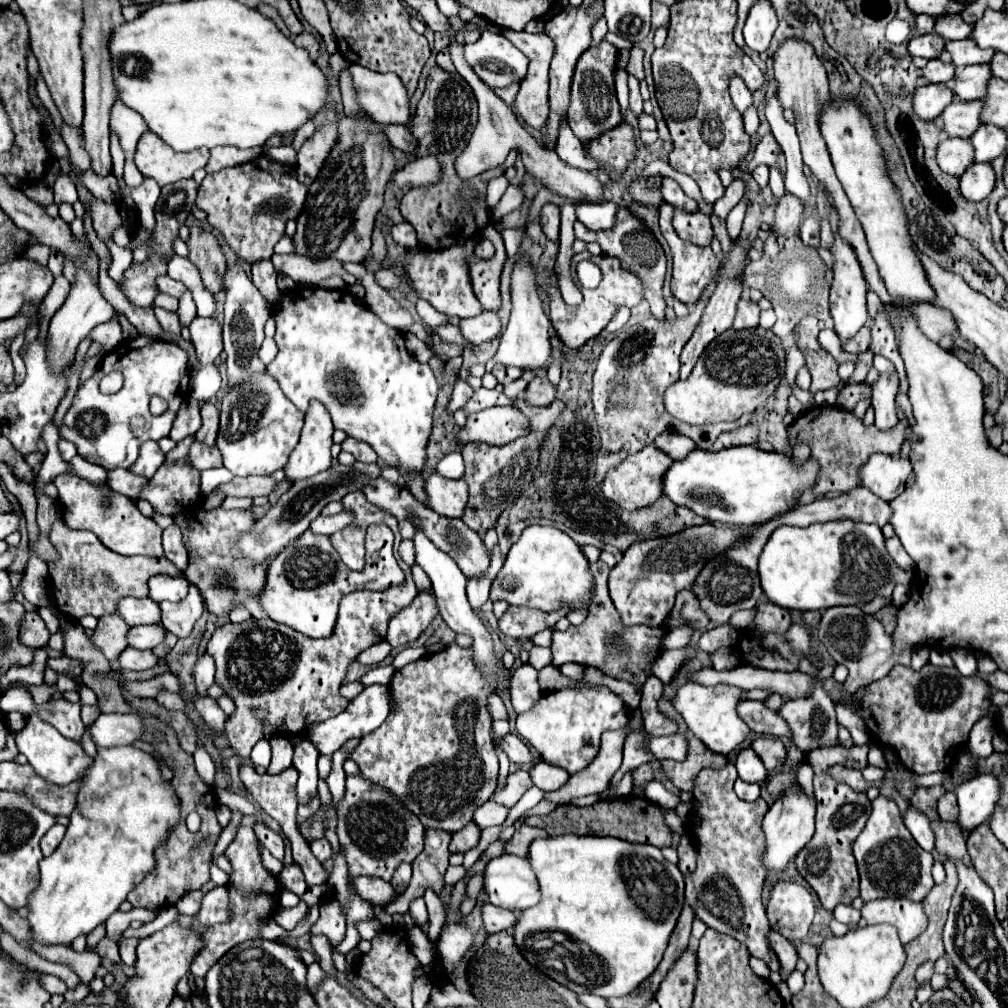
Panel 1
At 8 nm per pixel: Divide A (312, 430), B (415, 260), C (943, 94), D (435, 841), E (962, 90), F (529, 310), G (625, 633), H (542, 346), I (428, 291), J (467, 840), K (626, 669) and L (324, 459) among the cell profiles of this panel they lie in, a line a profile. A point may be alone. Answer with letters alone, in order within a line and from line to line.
A L
B I
C
D
E
F H
G K
J

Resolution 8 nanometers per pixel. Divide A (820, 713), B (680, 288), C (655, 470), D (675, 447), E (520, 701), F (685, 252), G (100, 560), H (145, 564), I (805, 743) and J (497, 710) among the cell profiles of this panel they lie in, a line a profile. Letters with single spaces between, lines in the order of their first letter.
A I
B F
C
D
E
G H
J

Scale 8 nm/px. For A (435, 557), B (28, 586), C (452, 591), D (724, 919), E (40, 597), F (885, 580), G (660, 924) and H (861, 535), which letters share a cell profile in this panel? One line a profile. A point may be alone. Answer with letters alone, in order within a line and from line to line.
A C
B E
D
F H
G

